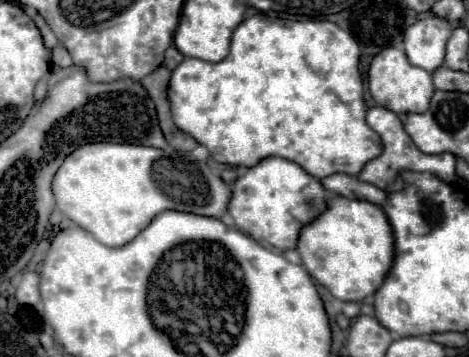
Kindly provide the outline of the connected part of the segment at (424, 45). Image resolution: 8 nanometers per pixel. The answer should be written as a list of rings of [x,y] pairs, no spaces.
[[[439,16],[417,20],[405,30],[405,54],[413,66],[433,72],[443,64],[451,24]]]

